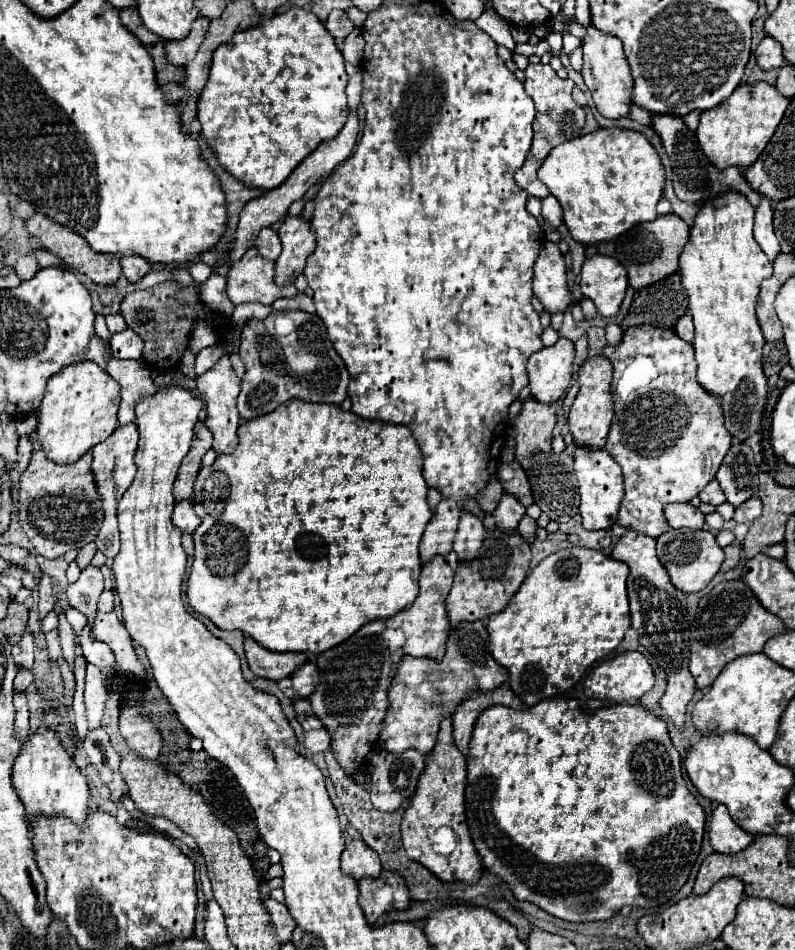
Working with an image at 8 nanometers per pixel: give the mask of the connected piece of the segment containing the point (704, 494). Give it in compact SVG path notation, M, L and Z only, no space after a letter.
M715 479L709 481L707 487L699 493L699 499L701 499L703 503L711 503L711 505L721 505L721 503L727 501L727 499L723 497L723 491L719 489L719 483L717 483Z

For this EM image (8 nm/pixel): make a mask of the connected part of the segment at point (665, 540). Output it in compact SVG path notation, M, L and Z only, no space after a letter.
M669 529L657 537L657 557L663 561L671 583L683 593L701 591L719 571L723 563L723 549L715 543L711 531L691 531L691 529Z

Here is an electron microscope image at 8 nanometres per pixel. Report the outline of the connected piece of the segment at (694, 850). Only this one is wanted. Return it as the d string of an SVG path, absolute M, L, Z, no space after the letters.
M551 697L527 709L493 705L479 715L473 727L473 737L471 737L469 755L467 755L465 815L467 815L471 839L477 847L477 853L483 859L483 865L493 875L503 879L519 901L535 903L543 911L573 923L609 919L615 911L619 911L625 905L659 907L667 903L687 881L689 871L701 849L703 827L705 827L703 807L697 803L697 799L691 795L691 791L683 781L681 757L669 739L667 723L663 719L651 715L641 705L621 703L613 707L589 709L581 699L571 699L571 697Z

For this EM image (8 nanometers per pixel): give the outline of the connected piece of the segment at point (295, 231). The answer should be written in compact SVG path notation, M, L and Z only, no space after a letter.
M285 217L279 227L279 239L283 251L275 261L275 283L285 287L303 273L305 259L315 249L315 235L309 229L309 221L301 217Z

